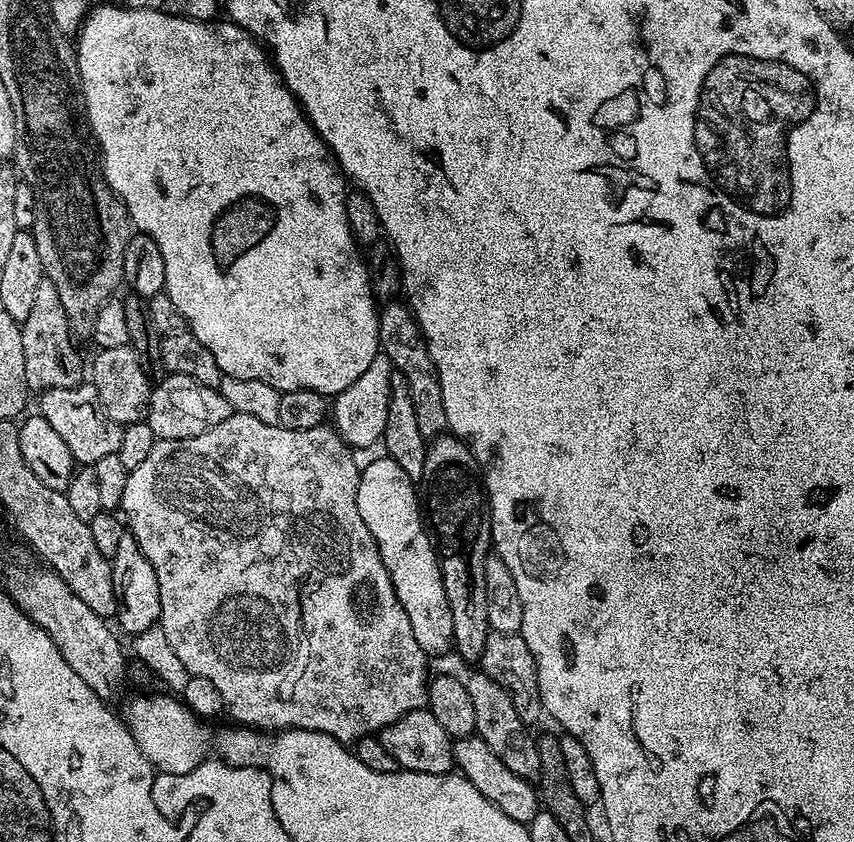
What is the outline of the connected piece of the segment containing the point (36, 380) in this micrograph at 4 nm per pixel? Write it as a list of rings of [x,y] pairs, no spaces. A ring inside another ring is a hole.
[[[46,278],[40,281],[34,306],[22,321],[20,329],[29,389],[75,388],[85,379],[86,364],[85,361],[84,364],[80,361],[80,352],[75,344],[77,341],[66,318],[66,310],[62,310],[62,298],[58,298],[58,290],[54,290],[54,286]]]

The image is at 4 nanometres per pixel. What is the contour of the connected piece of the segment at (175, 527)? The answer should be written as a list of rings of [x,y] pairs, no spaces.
[[[233,412],[226,422],[218,422],[218,426],[210,426],[210,430],[194,438],[157,440],[149,456],[128,473],[126,494],[122,494],[119,511],[126,521],[127,531],[146,554],[150,566],[154,566],[154,574],[158,574],[158,626],[166,634],[170,650],[178,654],[178,662],[188,675],[207,678],[218,686],[224,712],[232,715],[237,725],[257,730],[305,728],[330,734],[341,742],[355,742],[379,733],[390,722],[402,718],[402,714],[410,714],[410,710],[427,705],[430,660],[422,646],[414,642],[410,618],[406,618],[406,610],[402,610],[402,602],[398,602],[398,594],[378,546],[370,530],[366,530],[362,514],[358,514],[356,491],[359,481],[360,469],[354,464],[352,449],[327,423],[319,424],[314,430],[286,430],[279,424],[258,422],[258,418],[250,418],[250,414],[241,412]]]

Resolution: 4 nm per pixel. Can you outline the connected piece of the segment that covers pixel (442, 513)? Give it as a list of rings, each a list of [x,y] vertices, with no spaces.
[[[443,434],[428,444],[422,478],[418,481],[418,495],[425,525],[435,537],[434,543],[440,557],[442,586],[446,590],[446,602],[454,622],[452,642],[455,655],[460,655],[464,660],[479,661],[490,631],[486,618],[486,558],[492,548],[492,515],[488,509],[488,493],[484,490],[482,469],[461,437]]]

